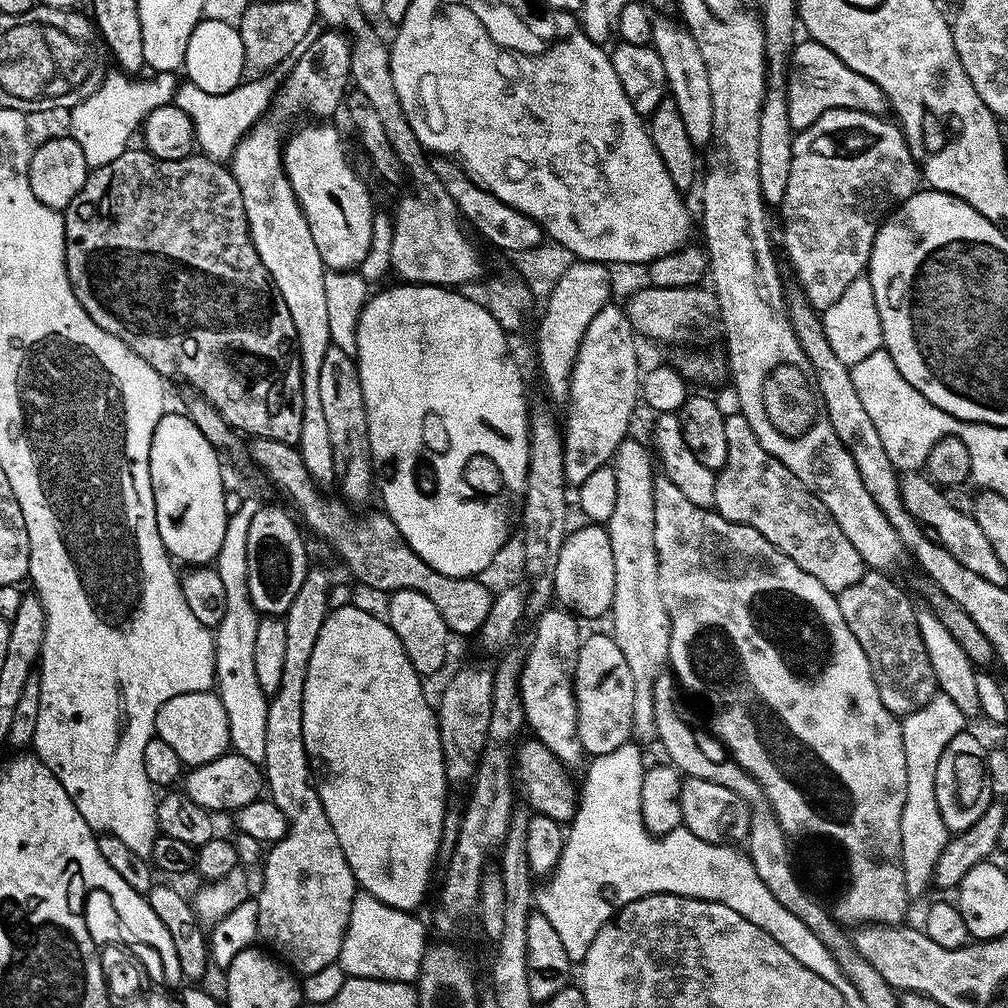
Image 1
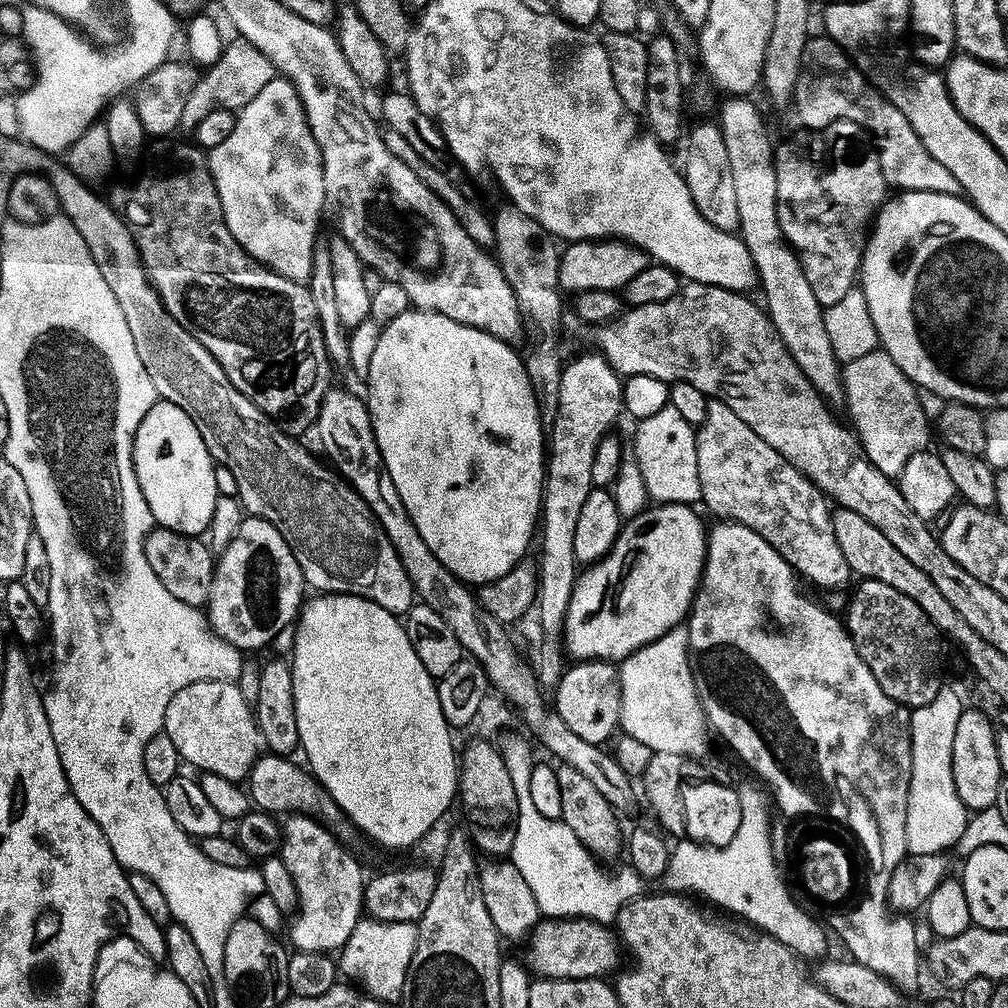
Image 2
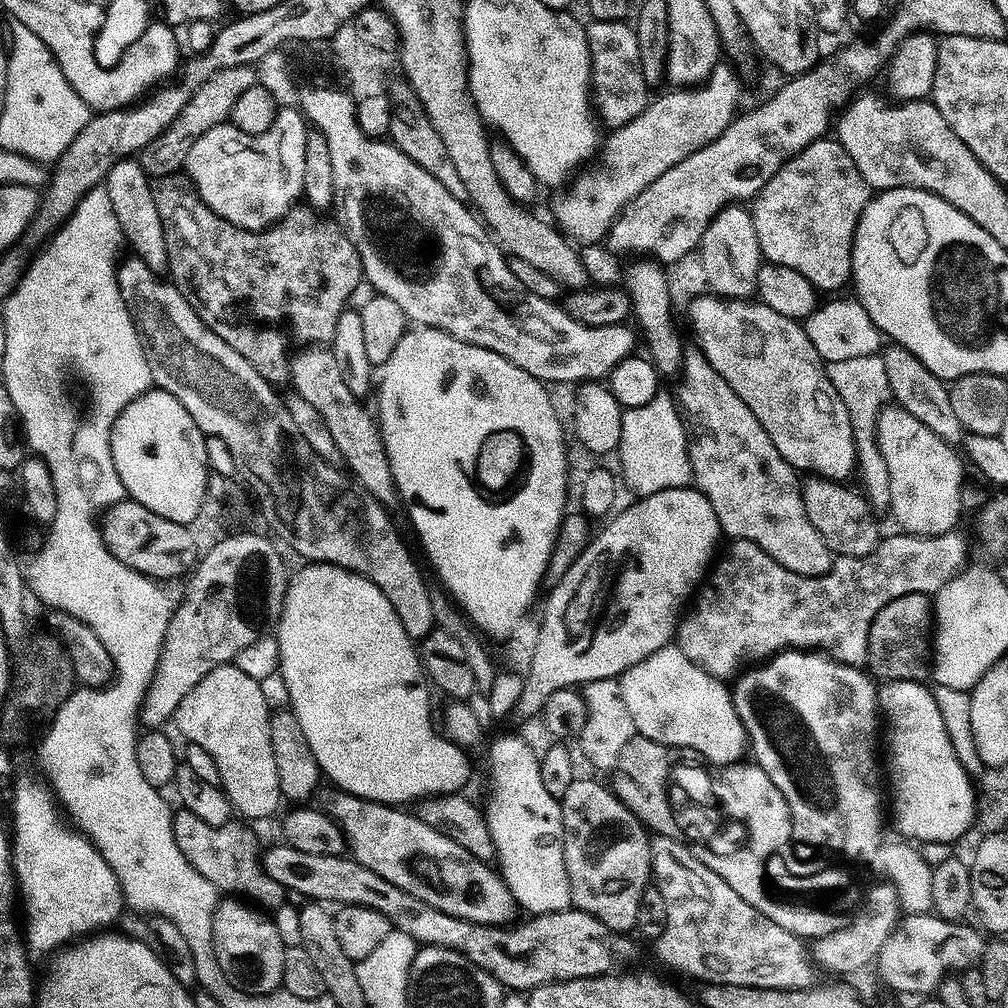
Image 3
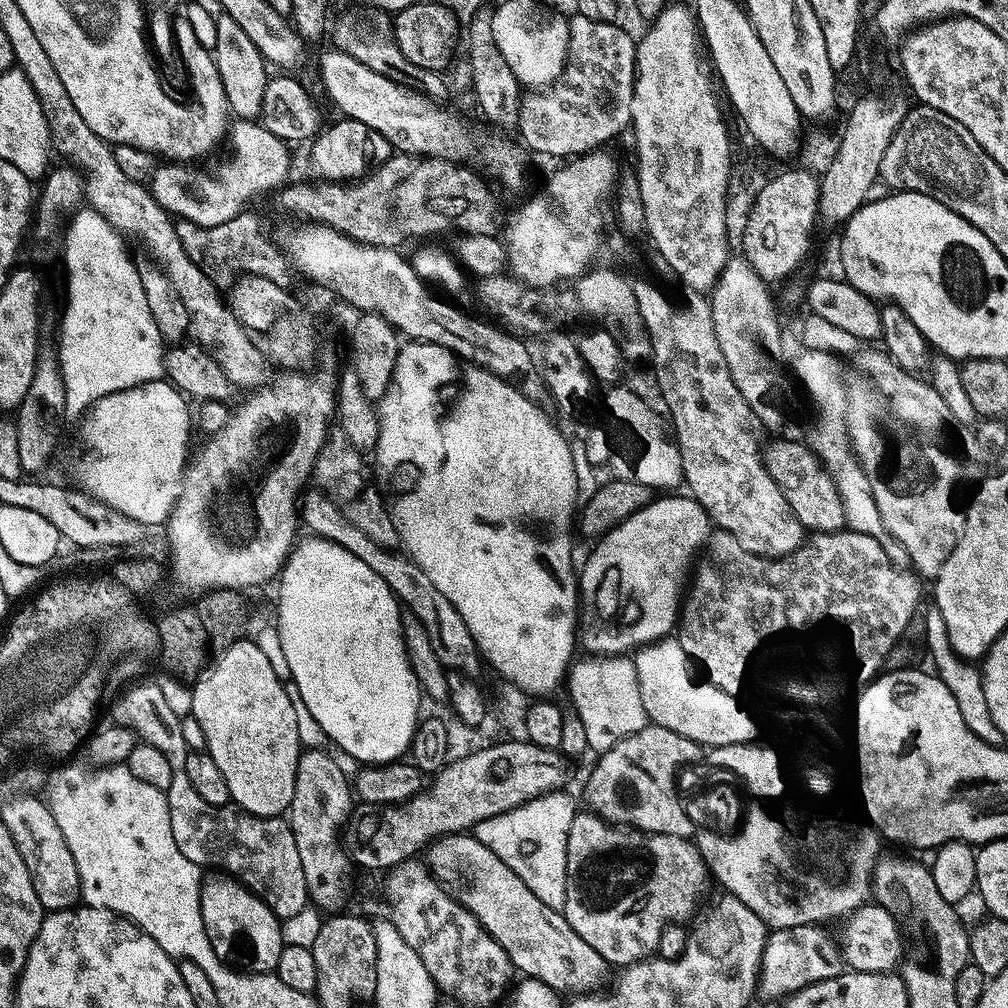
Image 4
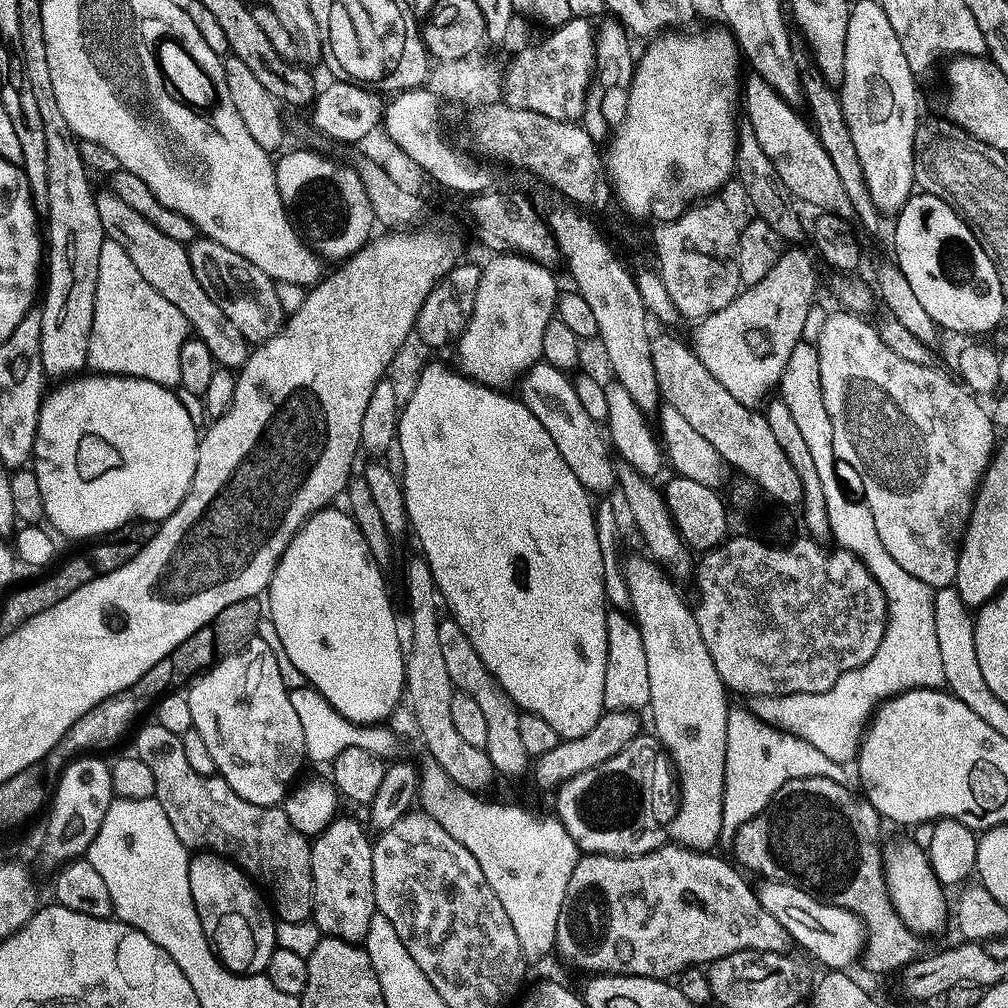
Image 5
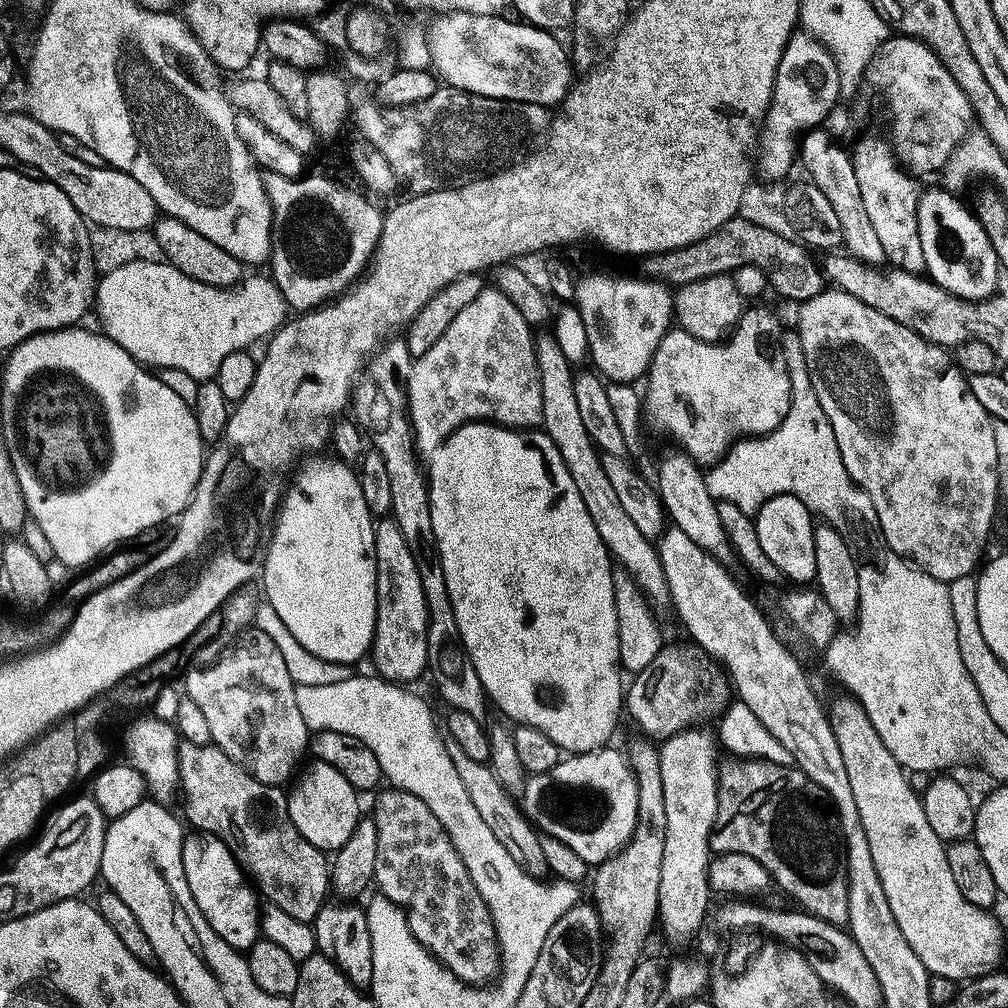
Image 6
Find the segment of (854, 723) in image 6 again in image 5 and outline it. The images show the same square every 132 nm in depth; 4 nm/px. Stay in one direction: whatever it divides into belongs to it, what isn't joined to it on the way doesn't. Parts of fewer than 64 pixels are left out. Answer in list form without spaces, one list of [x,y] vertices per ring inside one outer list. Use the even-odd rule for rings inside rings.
[[[896,844],[892,849],[887,849],[886,875],[892,905],[904,925],[921,938],[938,935],[948,918],[950,920],[950,902],[948,906],[948,900],[944,897],[945,885],[936,877],[927,851],[916,844]]]

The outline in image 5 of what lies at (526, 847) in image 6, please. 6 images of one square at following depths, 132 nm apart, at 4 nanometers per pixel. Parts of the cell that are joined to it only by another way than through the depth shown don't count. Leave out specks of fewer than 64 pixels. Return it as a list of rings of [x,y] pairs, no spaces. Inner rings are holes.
[[[417,558],[410,561],[404,568],[404,582],[408,586],[408,600],[412,606],[412,649],[409,647],[406,652],[405,693],[412,704],[416,724],[432,756],[431,761],[439,765],[457,786],[481,792],[495,778],[496,771],[485,749],[468,745],[455,728],[451,703],[454,702],[456,689],[442,655],[440,637],[442,597],[427,560]]]

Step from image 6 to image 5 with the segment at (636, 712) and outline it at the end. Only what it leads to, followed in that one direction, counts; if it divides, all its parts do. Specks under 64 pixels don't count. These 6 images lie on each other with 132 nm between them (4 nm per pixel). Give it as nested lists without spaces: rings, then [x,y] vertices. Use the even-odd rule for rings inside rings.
[[[607,711],[590,735],[584,735],[580,739],[561,741],[557,749],[537,757],[532,768],[532,776],[535,776],[540,787],[554,790],[578,774],[605,765],[641,735],[642,728],[640,728],[638,717],[640,716],[635,711]]]

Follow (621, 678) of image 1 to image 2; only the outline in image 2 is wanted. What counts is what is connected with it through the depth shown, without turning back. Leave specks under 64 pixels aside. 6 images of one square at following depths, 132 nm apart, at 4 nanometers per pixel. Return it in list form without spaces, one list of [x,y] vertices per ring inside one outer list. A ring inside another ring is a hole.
[[[607,660],[576,662],[565,671],[561,682],[554,689],[554,712],[578,738],[591,744],[607,745],[607,740],[621,727],[623,692],[620,669]]]

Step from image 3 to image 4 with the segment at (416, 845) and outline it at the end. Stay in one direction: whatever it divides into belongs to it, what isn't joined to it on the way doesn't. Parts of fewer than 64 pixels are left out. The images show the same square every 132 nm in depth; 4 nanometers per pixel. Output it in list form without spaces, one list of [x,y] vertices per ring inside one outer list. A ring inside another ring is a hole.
[[[463,834],[440,838],[427,849],[426,863],[448,895],[457,900],[470,914],[474,914],[474,918],[478,918],[480,925],[492,935],[494,942],[498,942],[498,946],[506,950],[517,973],[524,972],[520,974],[527,979],[540,980],[558,994],[572,992],[573,997],[599,993],[603,989],[600,987],[604,983],[609,983],[610,965],[606,958],[602,958],[602,954],[598,954],[594,946],[582,942],[582,938],[574,934],[570,922],[566,922],[563,911],[546,906],[546,902],[534,895],[530,886],[526,886],[526,882],[522,882],[522,878],[518,878],[518,874],[514,874],[514,870],[510,870],[510,866],[506,866],[506,862],[502,862],[502,858],[498,858],[481,840],[476,839],[475,835]]]

